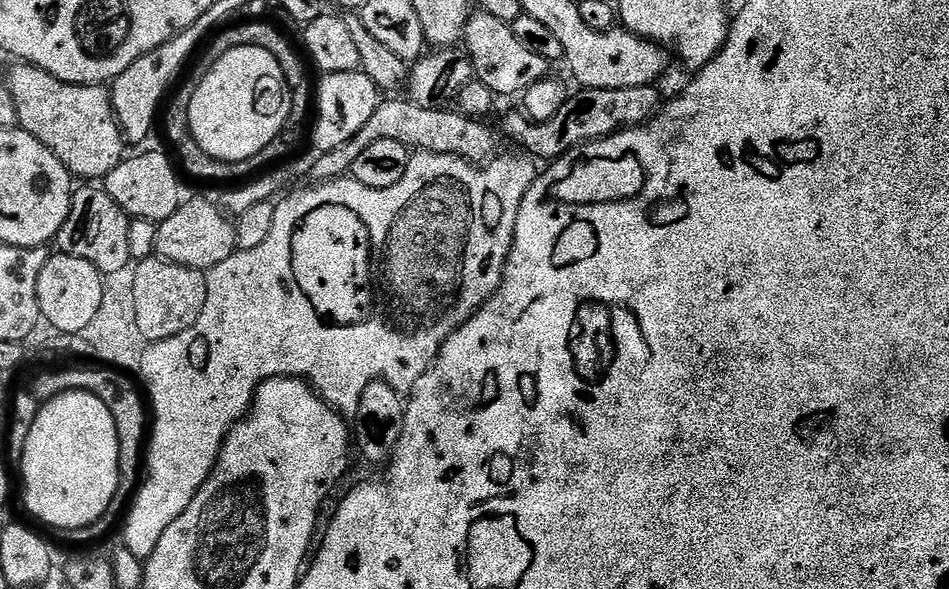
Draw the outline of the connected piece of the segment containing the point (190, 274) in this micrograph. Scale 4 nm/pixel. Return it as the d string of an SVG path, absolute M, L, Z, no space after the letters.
M153 258L141 260L135 265L134 274L134 311L138 314L138 330L142 330L145 342L155 342L174 338L174 334L182 334L182 330L190 330L194 322L198 322L198 314L202 314L202 306L206 306L206 286L208 277L201 269L187 268L181 264L172 264L168 260Z

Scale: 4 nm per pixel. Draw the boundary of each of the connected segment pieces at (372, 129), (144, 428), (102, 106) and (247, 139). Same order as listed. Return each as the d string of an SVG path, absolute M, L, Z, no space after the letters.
M407 98L381 99L378 110L374 110L370 122L350 138L350 142L342 142L335 150L326 150L319 153L312 164L312 180L323 182L326 180L339 180L351 173L355 160L361 156L362 150L374 146L374 142L389 140L390 142L402 142L409 150L421 152L433 152L434 154L446 154L447 156L460 156L468 163L477 166L493 159L497 155L496 140L492 132L487 128L485 121L480 118L462 116L455 110L447 107L423 108Z
M111 366L88 367L92 368L72 368L69 372L48 372L45 376L38 377L32 384L32 396L36 402L43 402L52 400L63 392L82 390L102 398L102 402L106 402L106 410L110 410L110 414L114 414L114 422L118 430L118 446L120 447L120 481L118 490L98 525L100 530L108 532L116 523L116 527L121 523L122 517L127 513L138 491L138 485L141 483L142 457L146 452L146 437L150 432L150 412L138 384L138 389L136 389L135 382L128 377L131 375Z
M23 62L13 63L13 68L8 72L6 87L10 90L10 98L14 102L16 123L26 129L42 146L46 146L66 166L73 177L84 182L96 182L108 176L114 166L118 166L125 159L126 141L120 124L112 109L112 93L107 87L99 84L71 84L62 82L51 76L46 70L36 68L33 64Z
M240 44L211 61L202 82L198 82L198 90L188 98L188 125L204 155L233 164L254 158L258 150L266 150L283 130L291 108L292 94L278 58L253 44Z

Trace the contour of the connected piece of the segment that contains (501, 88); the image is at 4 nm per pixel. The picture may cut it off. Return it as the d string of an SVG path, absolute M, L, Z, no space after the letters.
M483 10L473 11L468 17L462 37L462 48L470 61L475 79L490 86L490 90L500 98L512 96L515 92L523 94L532 84L549 75L549 61L538 58L538 54L526 50L526 46L522 46L518 38L514 38L514 30L509 21L494 18L492 14L486 14Z

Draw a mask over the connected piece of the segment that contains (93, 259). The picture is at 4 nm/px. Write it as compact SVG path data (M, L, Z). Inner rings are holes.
M80 187L73 191L70 214L56 236L55 247L58 246L60 252L74 258L86 258L86 262L90 262L90 266L94 266L104 276L129 267L133 263L130 254L130 218L122 206L118 206L118 202L114 202L114 198L104 192L103 187Z

